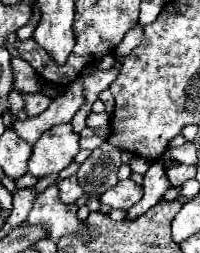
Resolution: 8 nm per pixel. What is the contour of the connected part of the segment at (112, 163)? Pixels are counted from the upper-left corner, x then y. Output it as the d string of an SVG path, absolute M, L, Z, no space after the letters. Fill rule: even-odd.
M102 142L100 148L92 150L90 158L78 168L78 182L88 194L104 194L118 182L118 168L122 166L120 160L122 150L112 146L110 142Z

